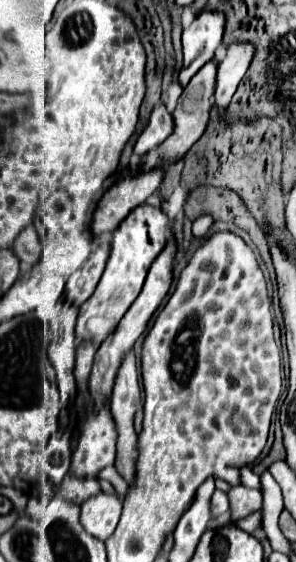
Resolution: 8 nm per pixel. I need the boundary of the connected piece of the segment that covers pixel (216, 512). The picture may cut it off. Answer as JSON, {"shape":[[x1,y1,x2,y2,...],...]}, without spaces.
{"shape":[[214,491,212,499,210,499,210,513,214,519,228,519,228,497,222,491]]}

